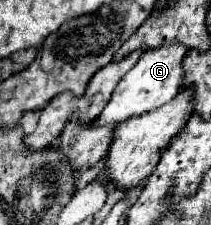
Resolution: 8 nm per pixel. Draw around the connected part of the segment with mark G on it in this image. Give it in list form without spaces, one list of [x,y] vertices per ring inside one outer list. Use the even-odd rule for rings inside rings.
[[[182,42],[164,44],[162,48],[154,48],[154,50],[144,52],[140,56],[138,64],[118,82],[110,102],[106,104],[102,114],[96,118],[96,124],[102,126],[102,124],[122,122],[122,120],[128,120],[130,116],[138,116],[142,112],[148,112],[150,108],[158,108],[158,106],[170,102],[184,86],[182,60],[184,60],[186,52],[188,52],[188,46]]]

